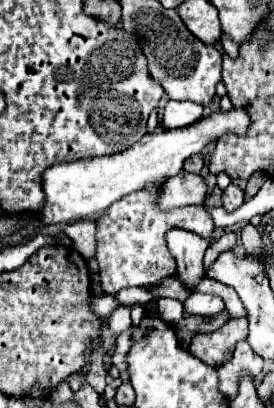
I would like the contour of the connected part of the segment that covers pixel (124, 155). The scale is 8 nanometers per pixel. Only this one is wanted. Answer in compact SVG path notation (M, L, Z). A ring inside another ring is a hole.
M232 109L228 113L216 111L210 117L204 117L200 123L194 123L192 127L148 133L126 151L114 155L104 155L98 159L82 159L72 163L56 163L44 169L42 175L42 187L44 187L42 207L36 211L28 211L24 215L36 215L36 219L46 225L72 223L74 219L100 215L114 201L130 195L132 191L144 189L146 183L168 181L172 175L178 175L184 159L200 153L212 139L220 139L228 131L236 135L244 135L246 127L248 127L248 113L244 109Z

